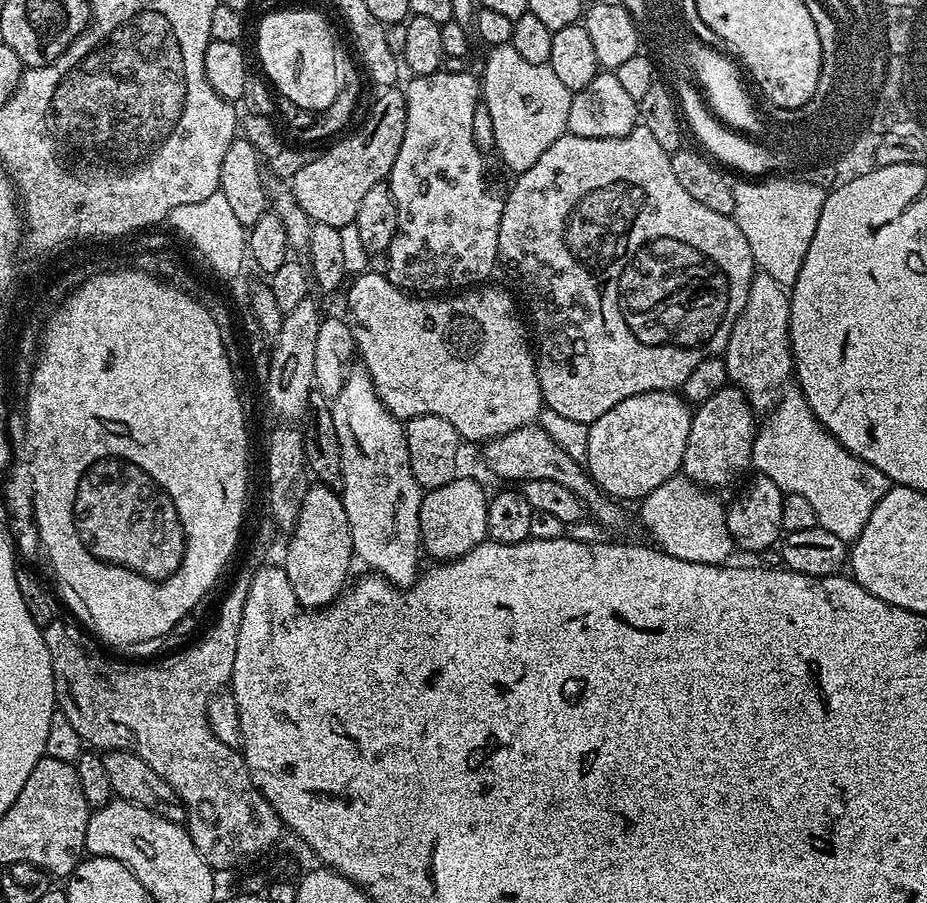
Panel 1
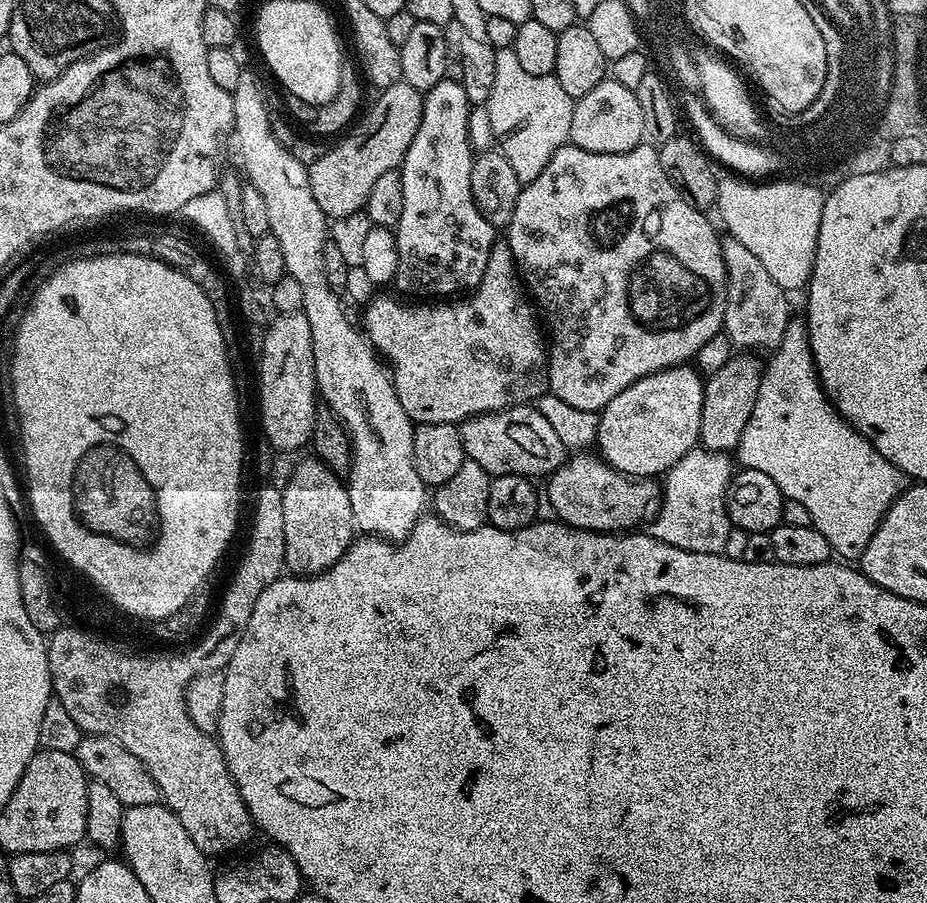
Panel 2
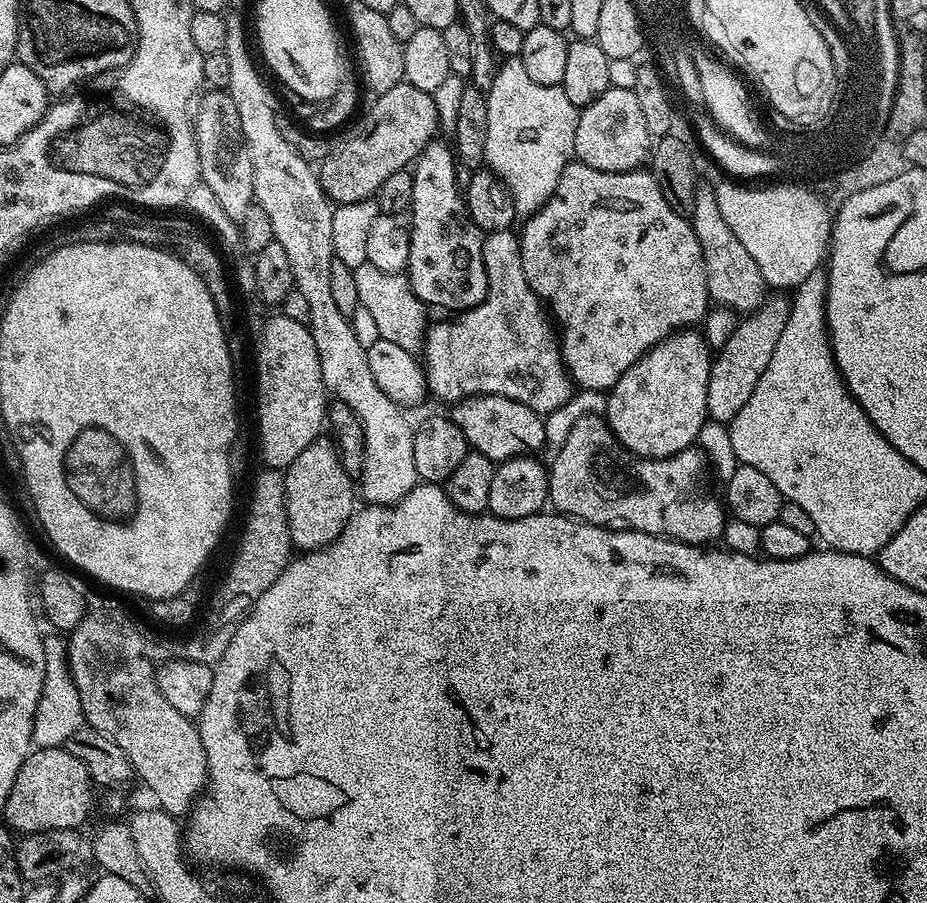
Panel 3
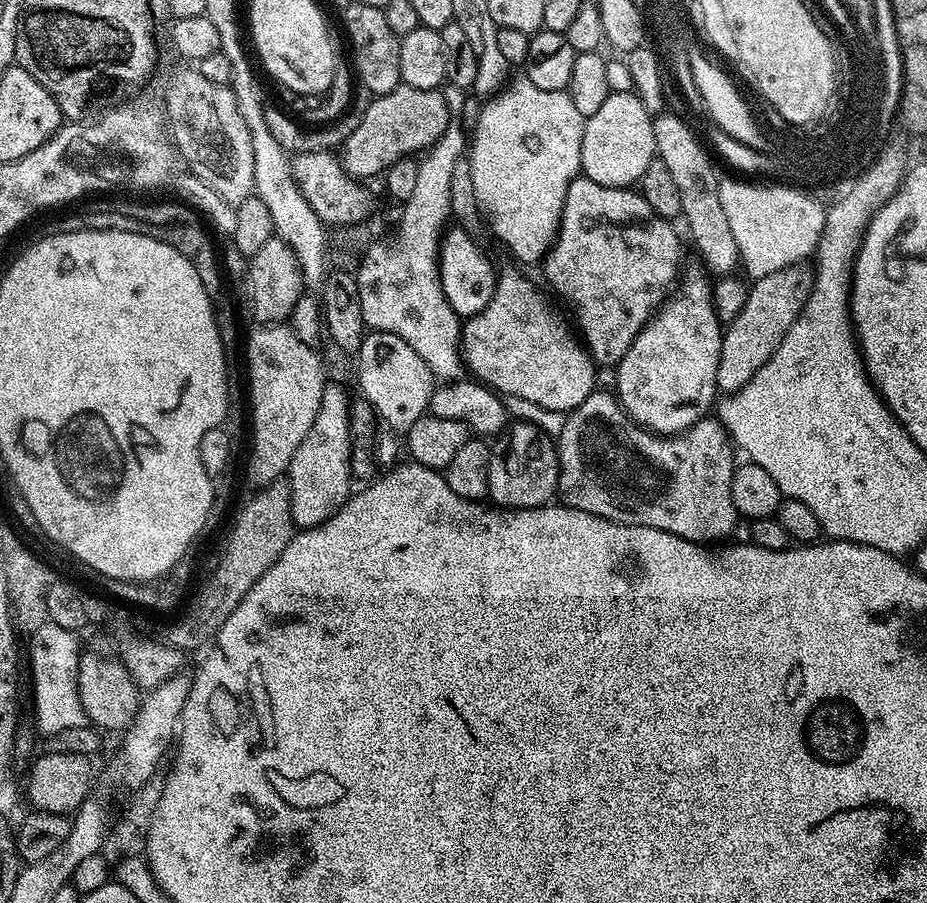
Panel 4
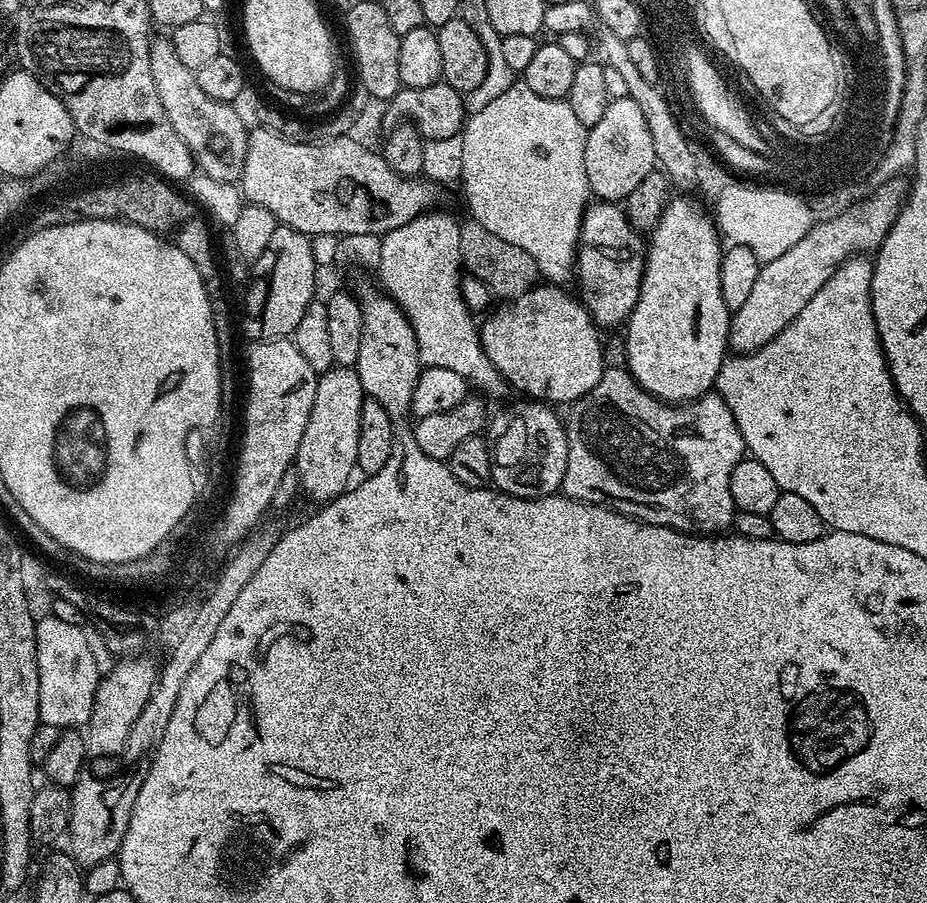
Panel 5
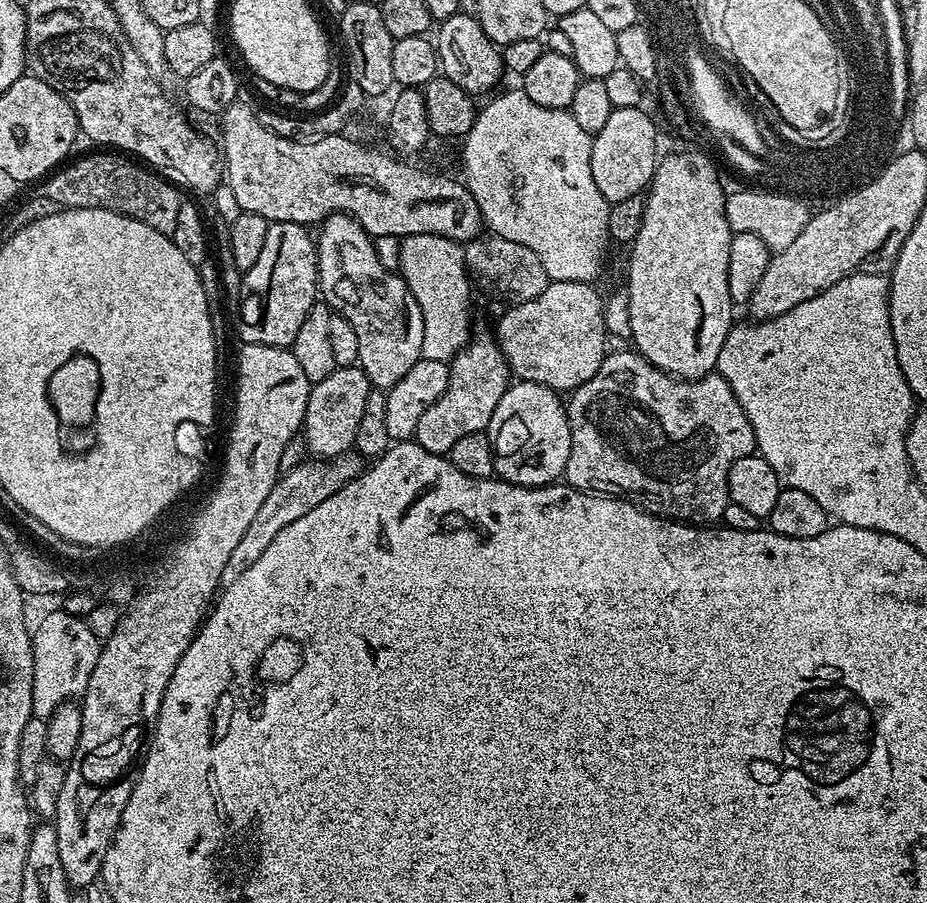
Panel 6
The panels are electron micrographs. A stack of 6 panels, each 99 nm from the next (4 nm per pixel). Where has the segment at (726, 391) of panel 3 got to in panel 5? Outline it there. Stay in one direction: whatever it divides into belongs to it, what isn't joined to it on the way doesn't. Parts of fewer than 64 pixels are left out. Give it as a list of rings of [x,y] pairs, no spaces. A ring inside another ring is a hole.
[[[896,178],[889,179],[869,200],[854,205],[849,212],[840,212],[821,224],[820,221],[813,223],[810,231],[794,242],[794,246],[790,246],[782,258],[761,263],[760,273],[758,278],[754,278],[754,287],[746,302],[742,302],[742,306],[738,306],[738,310],[730,316],[728,342],[733,353],[751,354],[766,346],[778,334],[782,334],[782,330],[786,330],[786,326],[790,326],[798,314],[802,314],[806,302],[810,302],[810,298],[814,298],[814,294],[826,286],[832,273],[845,260],[879,249],[906,199],[905,185],[903,188],[900,182]]]

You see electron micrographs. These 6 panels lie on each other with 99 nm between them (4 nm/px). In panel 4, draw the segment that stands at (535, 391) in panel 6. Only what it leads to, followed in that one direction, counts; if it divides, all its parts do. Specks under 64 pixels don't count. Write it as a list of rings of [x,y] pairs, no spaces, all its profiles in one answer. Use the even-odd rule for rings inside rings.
[[[513,423],[491,445],[491,450],[488,494],[493,505],[502,508],[542,508],[557,495],[560,487],[558,444],[540,427]]]

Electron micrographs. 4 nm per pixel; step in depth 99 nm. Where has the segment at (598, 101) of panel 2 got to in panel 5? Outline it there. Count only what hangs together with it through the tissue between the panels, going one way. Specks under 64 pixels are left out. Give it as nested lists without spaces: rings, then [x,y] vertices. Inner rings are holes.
[[[631,98],[609,99],[606,114],[587,133],[584,161],[591,195],[604,202],[623,202],[658,164],[642,109]]]

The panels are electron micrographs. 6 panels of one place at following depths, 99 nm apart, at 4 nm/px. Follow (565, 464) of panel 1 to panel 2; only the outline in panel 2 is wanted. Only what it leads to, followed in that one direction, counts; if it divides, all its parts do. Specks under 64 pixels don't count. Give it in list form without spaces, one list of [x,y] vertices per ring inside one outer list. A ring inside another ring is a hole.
[[[514,404],[497,412],[483,412],[477,416],[471,416],[468,420],[460,421],[458,427],[465,457],[478,462],[478,466],[482,466],[482,470],[486,470],[493,478],[498,476],[547,478],[553,472],[557,472],[564,465],[566,459],[566,449],[561,439],[558,438],[557,431],[550,426],[536,406]]]

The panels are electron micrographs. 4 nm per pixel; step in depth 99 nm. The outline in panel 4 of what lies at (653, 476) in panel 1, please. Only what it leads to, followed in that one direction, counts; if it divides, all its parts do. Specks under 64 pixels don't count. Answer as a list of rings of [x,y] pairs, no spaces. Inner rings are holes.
[[[688,280],[682,288],[683,284],[680,296],[673,295],[648,321],[614,368],[614,392],[628,417],[662,436],[685,432],[714,408],[713,401],[704,400],[699,380],[712,382],[718,374],[722,325],[712,305],[709,281]]]

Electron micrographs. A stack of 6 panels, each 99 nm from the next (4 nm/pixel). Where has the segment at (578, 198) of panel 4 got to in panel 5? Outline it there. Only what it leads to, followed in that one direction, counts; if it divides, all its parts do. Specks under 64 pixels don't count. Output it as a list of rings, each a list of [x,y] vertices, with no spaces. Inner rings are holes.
[[[592,202],[584,211],[574,276],[580,279],[579,299],[601,329],[623,325],[638,302],[646,259],[646,244],[640,236],[619,203]]]

